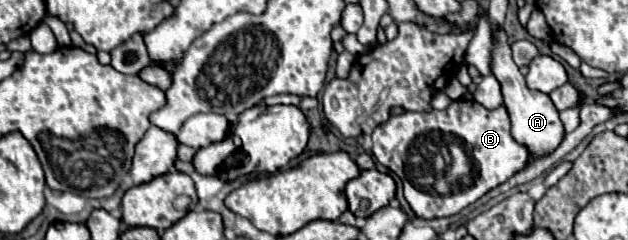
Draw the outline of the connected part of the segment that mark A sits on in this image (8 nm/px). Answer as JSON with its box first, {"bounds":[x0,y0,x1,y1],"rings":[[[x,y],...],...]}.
{"bounds":[491,28,565,156],"rings":[[[503,28],[493,32],[493,46],[491,46],[491,72],[501,84],[501,92],[505,98],[505,108],[509,110],[511,116],[511,134],[519,144],[525,144],[531,150],[531,156],[543,156],[555,150],[559,146],[565,130],[559,120],[559,112],[553,106],[551,98],[543,92],[531,90],[525,84],[523,74],[519,72],[517,64],[511,58],[511,46],[507,42],[507,34]]]}

